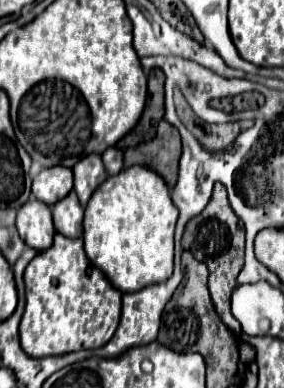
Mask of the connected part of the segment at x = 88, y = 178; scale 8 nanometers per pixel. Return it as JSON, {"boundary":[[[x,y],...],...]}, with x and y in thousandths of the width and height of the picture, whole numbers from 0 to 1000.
{"boundary":[[[306,399],[257,430],[257,487],[278,508],[278,523],[299,534],[327,492],[377,461],[363,446],[363,420],[349,399]]]}

